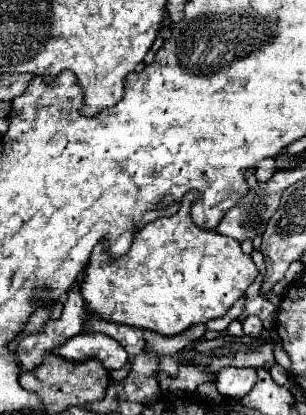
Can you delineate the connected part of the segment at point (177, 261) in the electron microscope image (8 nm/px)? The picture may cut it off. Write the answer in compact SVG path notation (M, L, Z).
M187 192L177 214L169 218L157 218L135 234L135 240L127 254L113 260L107 254L107 246L99 242L89 258L85 278L81 282L81 294L85 306L103 320L147 328L163 336L175 336L193 324L205 324L211 318L221 318L229 308L243 298L245 290L253 284L259 270L249 254L241 250L235 238L223 236L215 230L201 230L191 222L191 204L195 204L197 192Z

